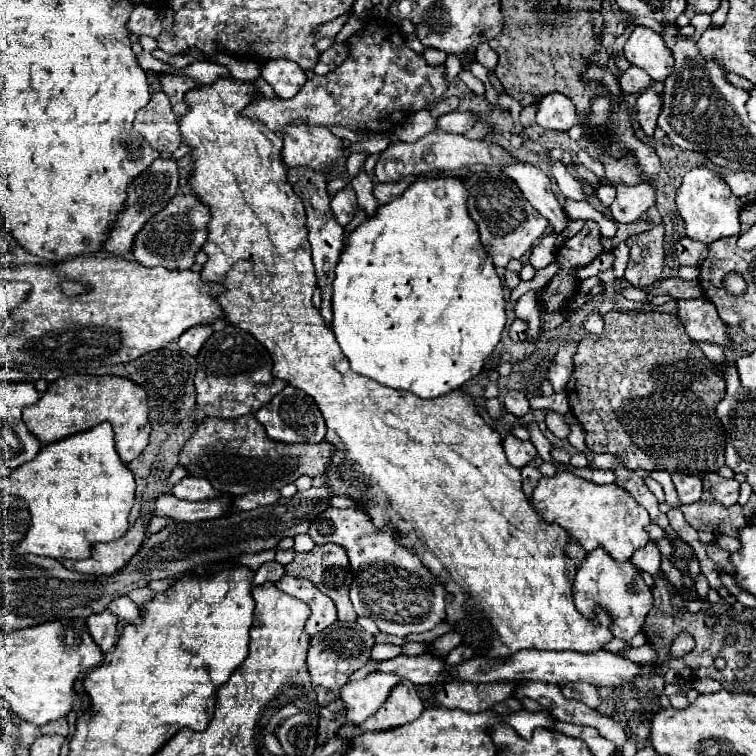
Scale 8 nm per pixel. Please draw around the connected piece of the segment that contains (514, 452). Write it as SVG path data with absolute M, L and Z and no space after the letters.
M511 432L503 440L503 450L507 454L509 464L515 466L515 468L523 468L525 464L529 464L537 456L537 450L535 450L535 446L531 442L519 440Z

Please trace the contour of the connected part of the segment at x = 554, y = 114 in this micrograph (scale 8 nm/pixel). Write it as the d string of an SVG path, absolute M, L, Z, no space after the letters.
M553 92L547 94L537 106L537 124L549 130L569 130L577 122L577 110L571 98Z

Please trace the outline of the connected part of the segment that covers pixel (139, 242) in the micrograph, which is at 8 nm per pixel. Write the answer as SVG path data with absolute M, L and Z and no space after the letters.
M177 194L137 234L133 244L133 258L149 268L165 266L167 270L189 270L193 266L193 256L201 250L201 246L207 240L207 216L209 208L201 204L193 194Z

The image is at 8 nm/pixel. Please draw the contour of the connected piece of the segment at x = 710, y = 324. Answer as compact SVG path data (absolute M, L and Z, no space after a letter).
M709 298L677 300L677 316L683 320L683 328L691 340L717 344L723 348L733 346L727 334L727 326L721 322L715 304Z

